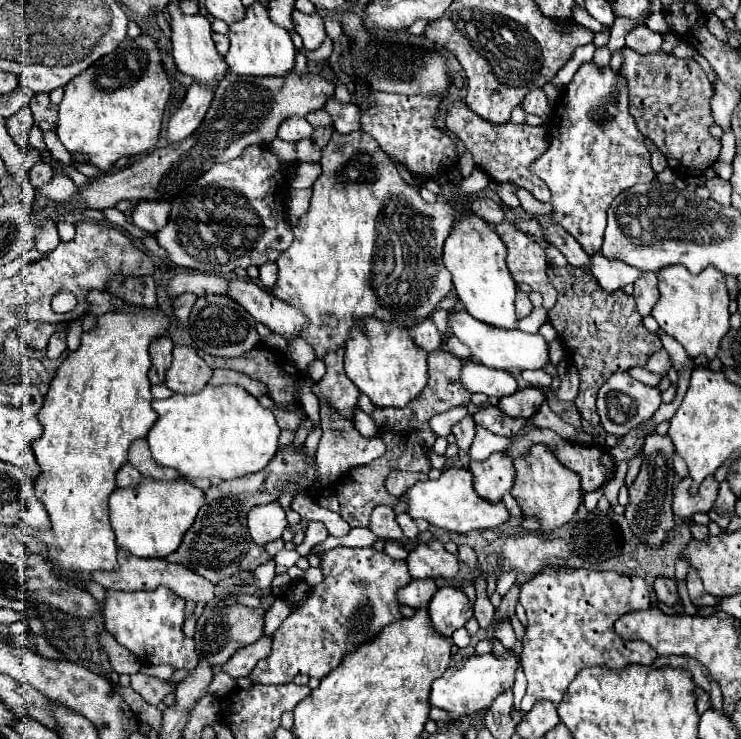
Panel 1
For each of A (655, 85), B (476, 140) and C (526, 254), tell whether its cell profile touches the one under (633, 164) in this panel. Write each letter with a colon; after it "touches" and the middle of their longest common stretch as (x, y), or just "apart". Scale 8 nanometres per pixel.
A: touches (628, 105)
B: touches (537, 159)
C: apart

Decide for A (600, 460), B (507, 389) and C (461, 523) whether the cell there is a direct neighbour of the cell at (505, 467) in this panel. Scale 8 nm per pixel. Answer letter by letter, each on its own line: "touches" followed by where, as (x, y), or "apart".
A: touches (509, 455)
B: apart
C: touches (476, 490)

